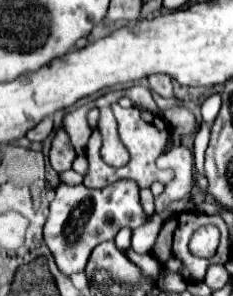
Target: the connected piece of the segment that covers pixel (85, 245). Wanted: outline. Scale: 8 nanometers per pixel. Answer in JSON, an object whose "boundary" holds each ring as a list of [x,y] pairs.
{"boundary":[[[117,182],[103,190],[89,190],[83,184],[59,184],[51,202],[51,214],[43,226],[43,240],[53,254],[57,268],[65,276],[71,276],[85,270],[91,248],[95,248],[95,244],[113,240],[121,228],[137,228],[143,224],[143,220],[147,220],[147,214],[139,204],[139,188],[133,182]]]}

